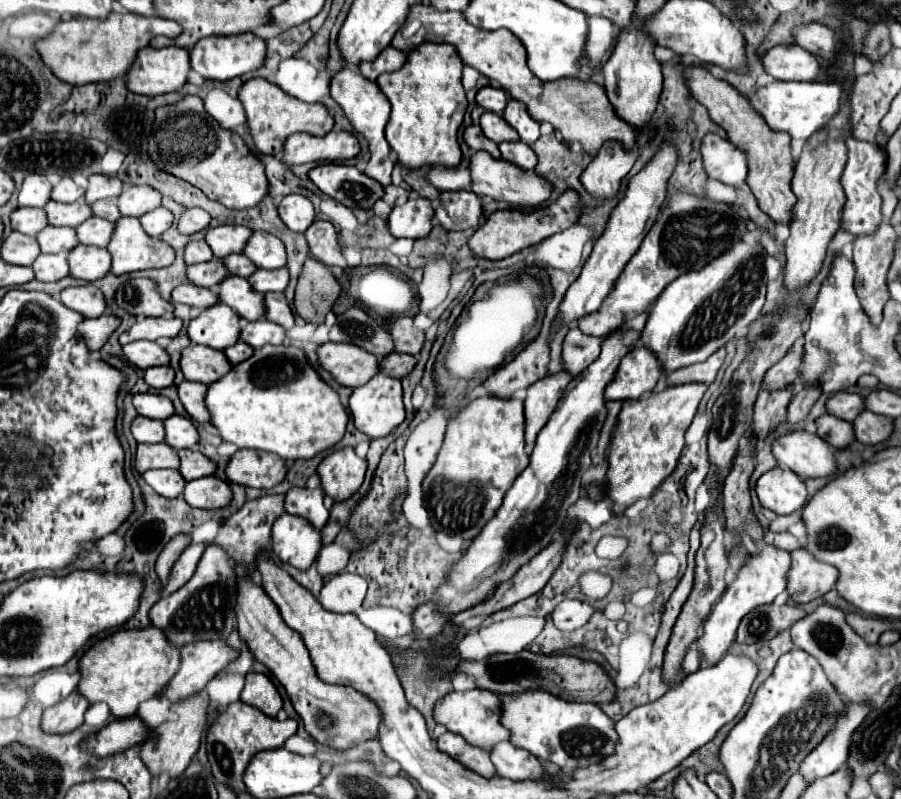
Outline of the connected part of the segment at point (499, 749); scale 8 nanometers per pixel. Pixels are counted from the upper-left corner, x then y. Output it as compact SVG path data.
M499 742L495 750L489 752L497 774L511 780L539 780L543 778L541 762L527 750L515 748L511 742Z

